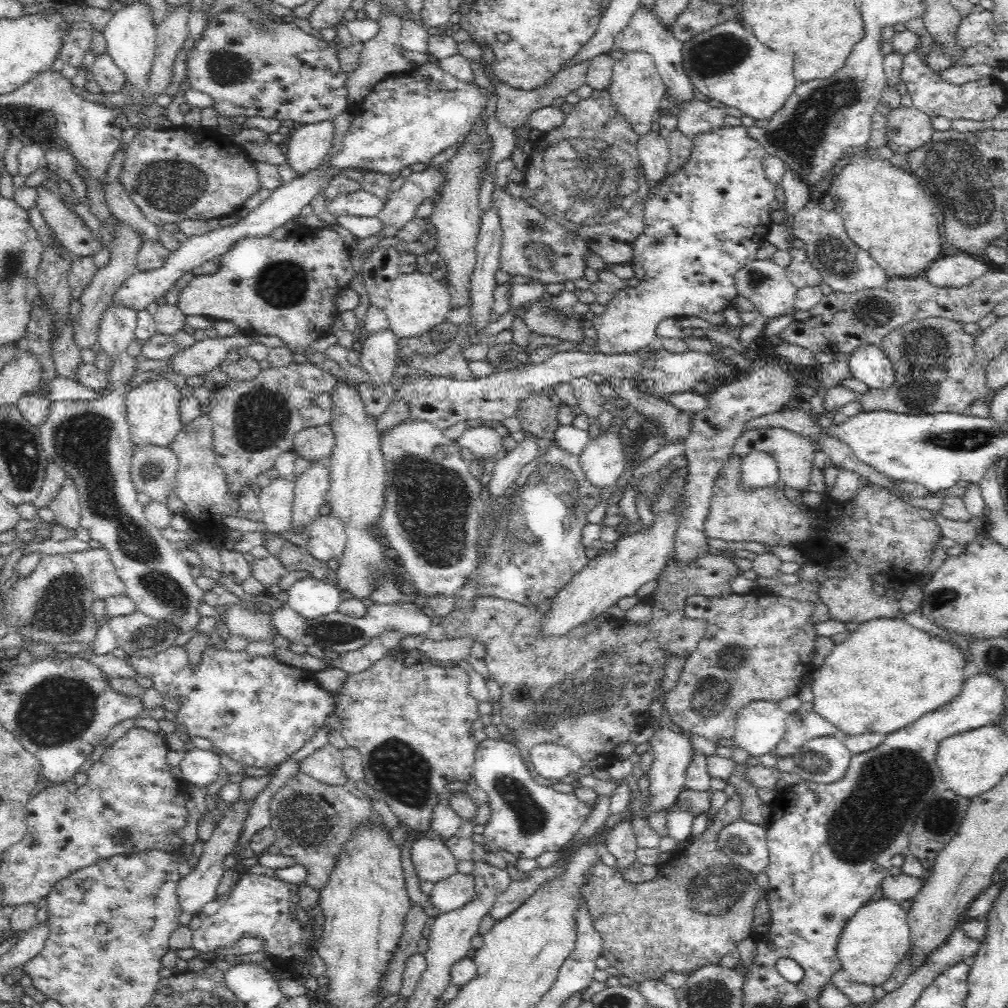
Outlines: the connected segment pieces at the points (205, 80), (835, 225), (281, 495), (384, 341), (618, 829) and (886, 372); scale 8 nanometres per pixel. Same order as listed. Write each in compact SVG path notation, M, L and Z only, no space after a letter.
M239 9L220 11L211 16L187 56L187 80L191 86L213 100L219 116L277 118L292 126L336 118L348 106L346 86L349 75L341 69L338 48L329 46L290 22L276 16L250 16Z
M808 202L792 216L791 230L794 233L792 239L804 242L807 258L833 292L852 293L866 288L882 288L890 279L869 252L861 250L849 238L841 215L836 212L828 212L818 204Z
M281 476L271 479L271 483L258 494L262 509L263 529L269 533L287 533L291 528L292 505L294 502L294 480Z
M389 327L368 334L360 353L360 364L367 374L366 379L372 384L388 384L401 374L397 367L398 342L399 339Z
M622 820L608 833L606 851L616 858L616 866L626 867L636 860L634 851L638 848L631 822Z
M867 345L858 348L851 354L850 360L847 363L852 377L856 378L856 380L862 380L870 389L887 388L896 380L893 364L890 363L888 358L884 357L884 354L880 351L880 347L876 345Z

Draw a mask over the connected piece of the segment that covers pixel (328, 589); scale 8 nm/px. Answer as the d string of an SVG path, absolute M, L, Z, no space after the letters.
M312 577L295 582L287 593L287 604L298 614L311 619L336 611L342 601L337 586Z

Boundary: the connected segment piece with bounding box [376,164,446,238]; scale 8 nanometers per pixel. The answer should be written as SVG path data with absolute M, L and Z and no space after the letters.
M440 165L427 167L421 172L412 173L409 177L405 178L403 186L395 191L390 191L388 199L384 203L382 211L376 216L383 224L384 229L378 234L380 237L388 238L394 237L408 222L415 218L417 208L428 198L434 199L438 194L438 190L446 184L446 177L442 175Z

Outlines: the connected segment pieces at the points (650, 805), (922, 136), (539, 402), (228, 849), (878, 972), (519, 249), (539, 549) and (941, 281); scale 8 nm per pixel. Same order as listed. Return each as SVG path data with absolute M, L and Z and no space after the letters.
M662 728L662 730L656 732L647 745L651 747L654 753L654 762L652 762L652 768L648 772L649 795L643 806L632 813L632 818L642 816L642 819L646 820L648 820L650 814L667 810L674 805L678 794L685 789L686 772L692 758L694 758L694 750L687 736L676 734L668 728Z
M900 105L887 116L886 138L889 144L897 144L904 151L924 146L933 132L931 118L914 106Z
M553 388L532 392L524 398L516 410L521 428L538 438L554 439L554 432L561 425L558 408L562 404Z
M237 798L237 802L230 804L225 810L223 818L212 834L212 837L203 845L200 862L197 862L197 865L186 876L181 878L180 884L177 886L178 902L181 903L182 912L188 912L195 916L196 913L202 910L205 904L217 898L216 888L218 888L224 872L222 862L232 852L234 846L239 844L245 821L248 818L249 810L252 809L254 801L256 801L256 798Z
M881 898L866 903L846 922L837 944L837 957L841 969L854 982L871 987L880 986L893 976L910 946L911 930L907 913L902 911L896 900Z
M496 185L491 200L491 208L498 214L499 226L502 227L500 271L510 276L526 276L532 283L542 284L564 283L568 280L574 283L574 280L584 278L586 258L590 256L590 250L580 235L568 232L564 224L529 205L523 197L516 199Z
M554 444L546 453L537 456L532 462L526 464L517 479L512 483L512 487L508 488L503 495L495 495L494 498L490 498L489 486L483 487L482 485L481 489L481 502L478 505L477 569L475 569L474 578L471 579L473 581L472 592L475 593L475 597L496 597L503 601L517 602L524 606L537 606L540 600L553 599L562 590L562 587L566 586L573 579L573 576L576 576L588 564L589 559L584 553L586 550L581 539L582 530L586 526L588 512L592 512L596 508L596 504L603 501L599 489L586 478L585 472L579 463L579 455L570 454Z
M956 251L954 256L936 259L925 270L924 276L939 288L960 288L986 275L989 264L965 252Z

